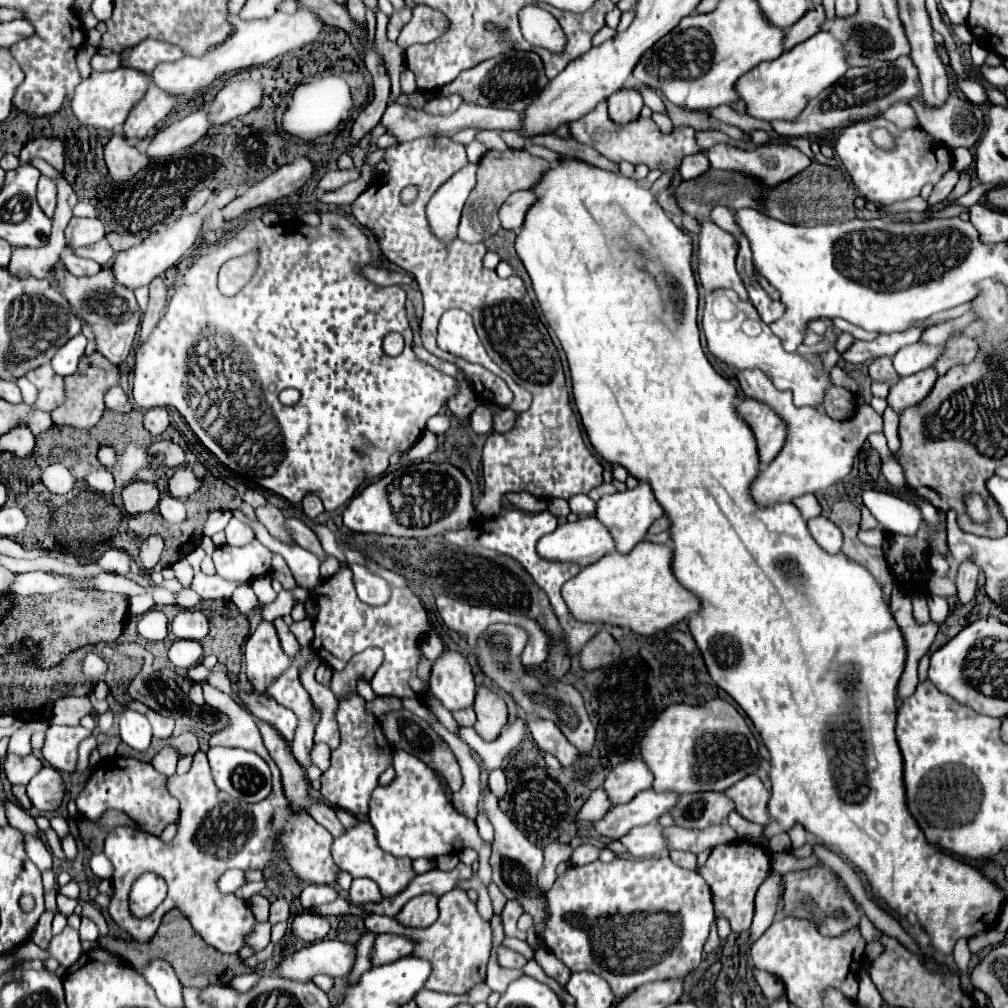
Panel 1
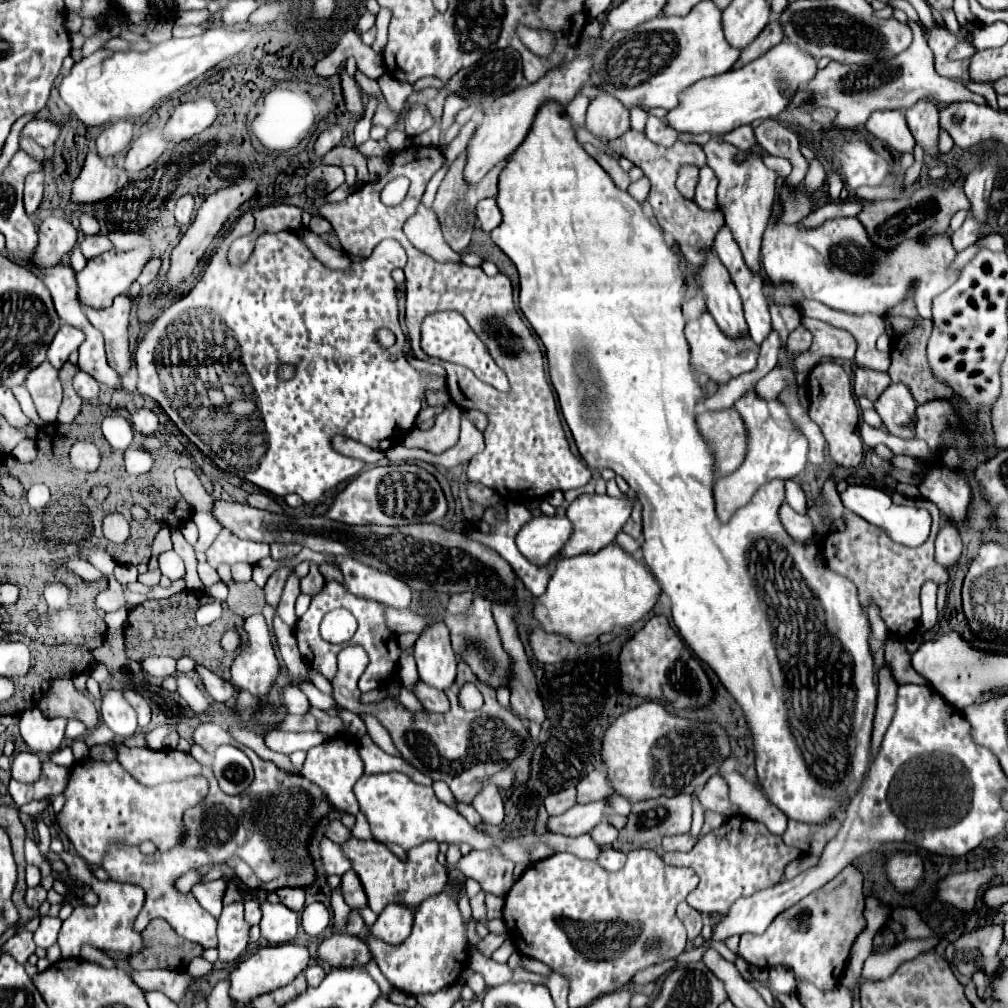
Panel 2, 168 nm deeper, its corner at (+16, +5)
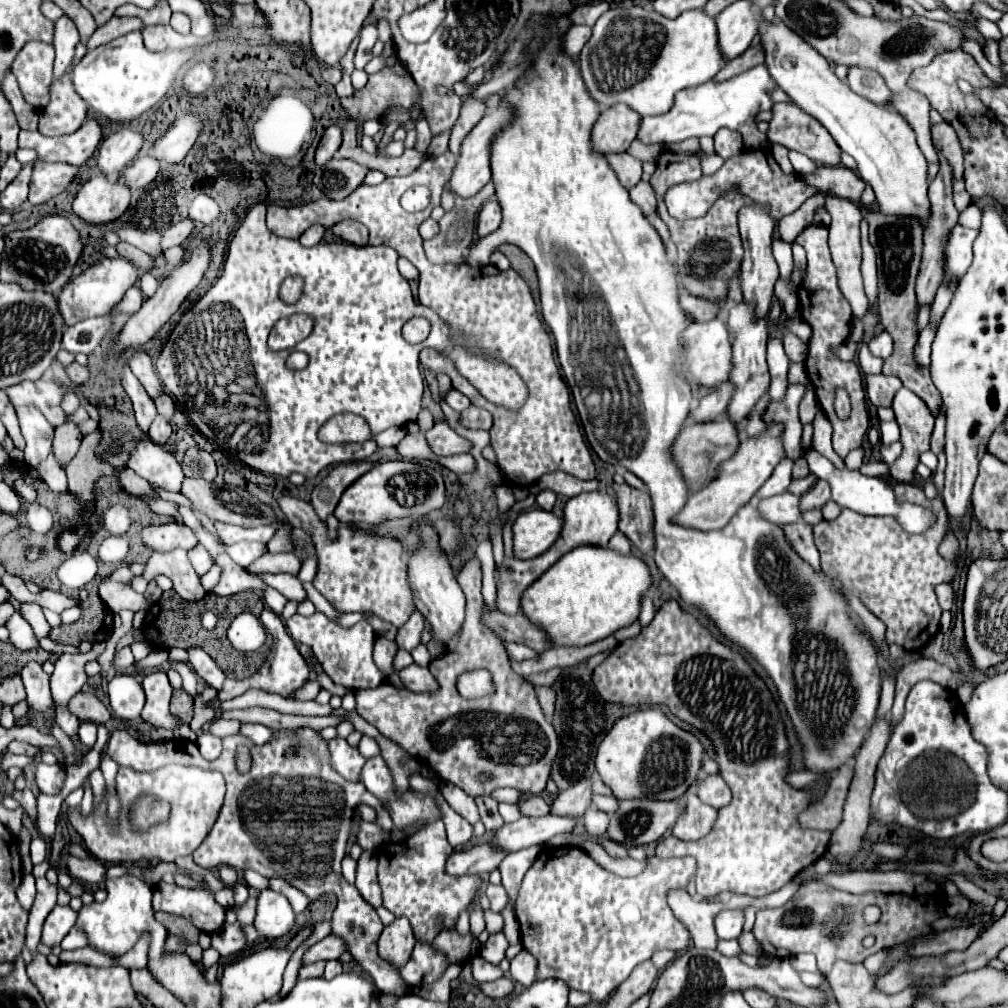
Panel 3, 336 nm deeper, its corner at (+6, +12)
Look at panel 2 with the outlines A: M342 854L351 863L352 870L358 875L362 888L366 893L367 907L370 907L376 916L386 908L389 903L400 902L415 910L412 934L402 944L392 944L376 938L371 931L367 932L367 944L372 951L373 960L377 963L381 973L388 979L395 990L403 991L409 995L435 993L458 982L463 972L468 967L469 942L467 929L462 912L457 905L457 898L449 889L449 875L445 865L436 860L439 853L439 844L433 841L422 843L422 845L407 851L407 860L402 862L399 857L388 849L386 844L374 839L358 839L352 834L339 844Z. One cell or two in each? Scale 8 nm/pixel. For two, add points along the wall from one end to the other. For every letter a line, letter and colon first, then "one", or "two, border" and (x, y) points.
A: two, border (447, 890), (445, 889), (428, 896), (415, 910)

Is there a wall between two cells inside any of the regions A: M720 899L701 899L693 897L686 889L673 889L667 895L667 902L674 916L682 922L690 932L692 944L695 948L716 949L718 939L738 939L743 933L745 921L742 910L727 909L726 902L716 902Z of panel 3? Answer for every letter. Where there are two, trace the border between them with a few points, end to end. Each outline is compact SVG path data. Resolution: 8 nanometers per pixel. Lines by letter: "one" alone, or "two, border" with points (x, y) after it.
A: two, border (726, 909), (721, 911), (713, 920), (713, 928), (719, 938)

